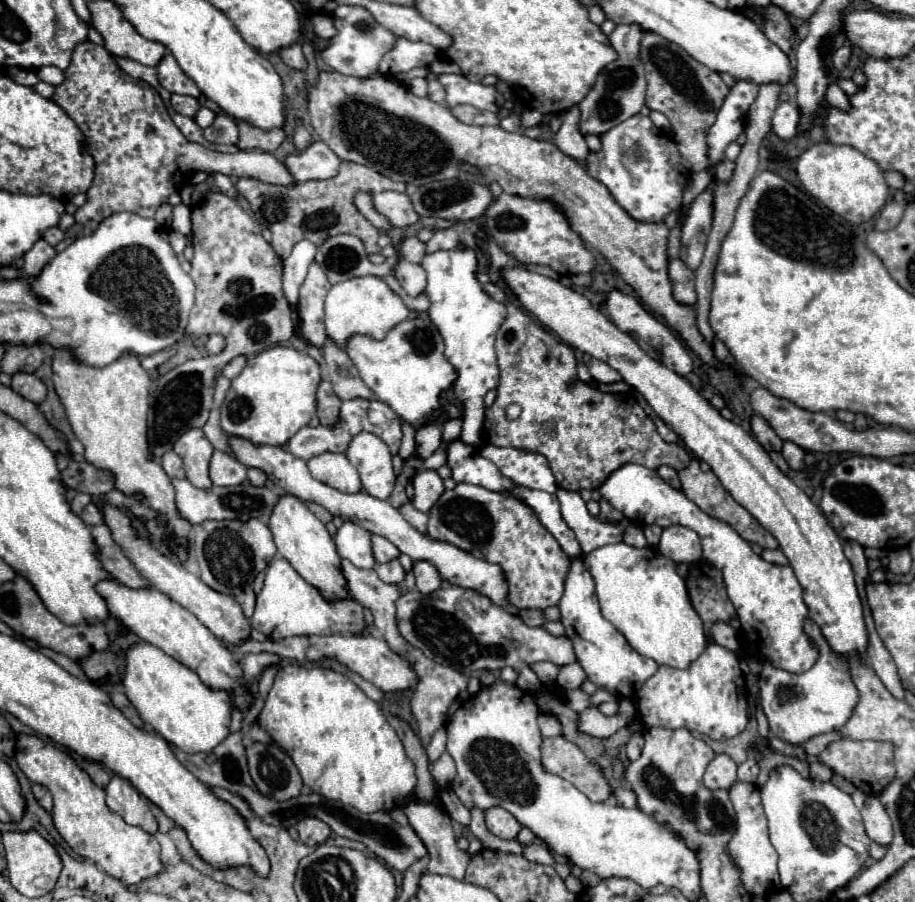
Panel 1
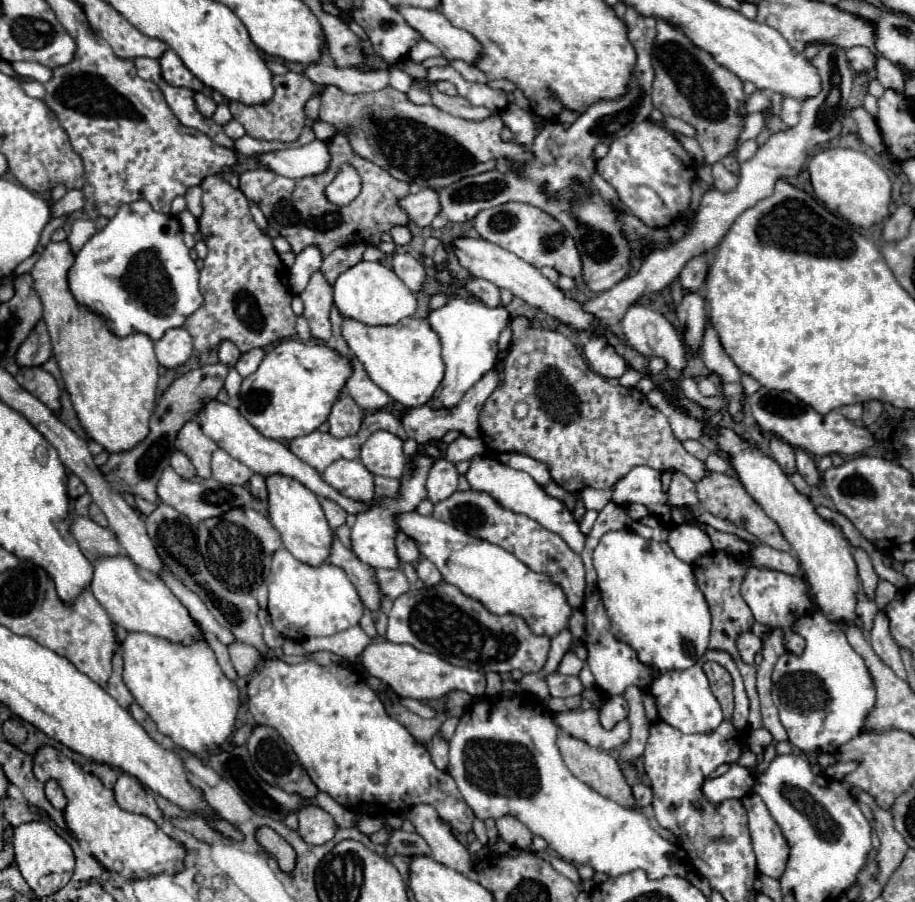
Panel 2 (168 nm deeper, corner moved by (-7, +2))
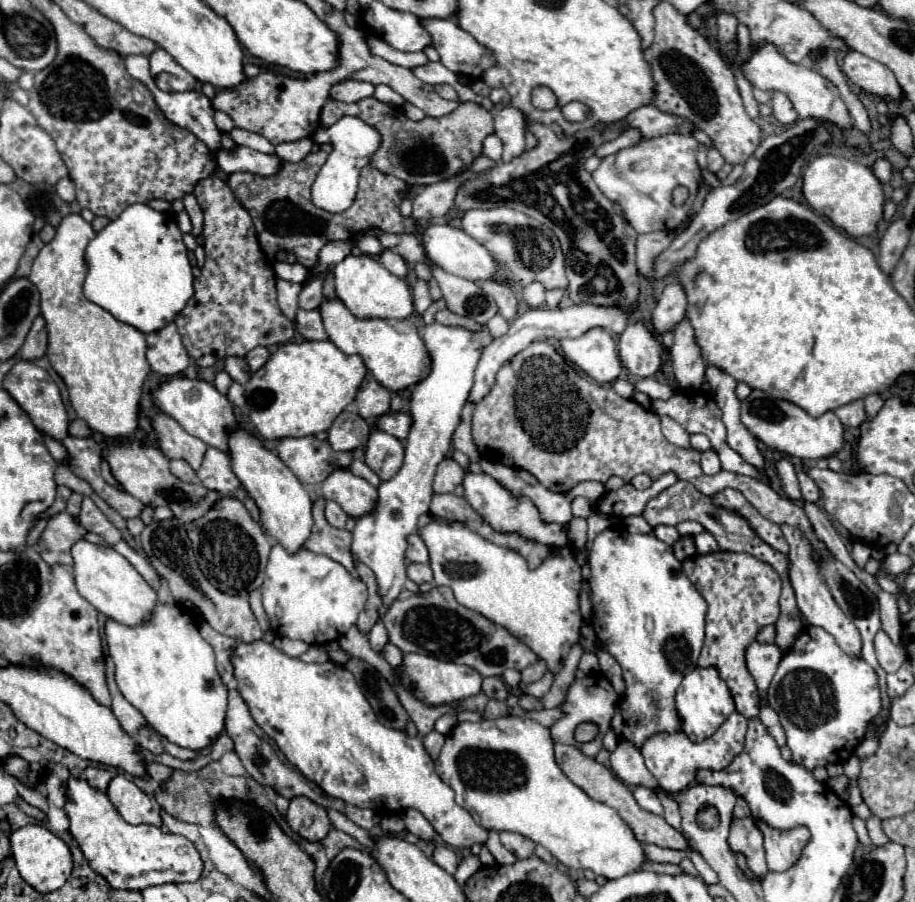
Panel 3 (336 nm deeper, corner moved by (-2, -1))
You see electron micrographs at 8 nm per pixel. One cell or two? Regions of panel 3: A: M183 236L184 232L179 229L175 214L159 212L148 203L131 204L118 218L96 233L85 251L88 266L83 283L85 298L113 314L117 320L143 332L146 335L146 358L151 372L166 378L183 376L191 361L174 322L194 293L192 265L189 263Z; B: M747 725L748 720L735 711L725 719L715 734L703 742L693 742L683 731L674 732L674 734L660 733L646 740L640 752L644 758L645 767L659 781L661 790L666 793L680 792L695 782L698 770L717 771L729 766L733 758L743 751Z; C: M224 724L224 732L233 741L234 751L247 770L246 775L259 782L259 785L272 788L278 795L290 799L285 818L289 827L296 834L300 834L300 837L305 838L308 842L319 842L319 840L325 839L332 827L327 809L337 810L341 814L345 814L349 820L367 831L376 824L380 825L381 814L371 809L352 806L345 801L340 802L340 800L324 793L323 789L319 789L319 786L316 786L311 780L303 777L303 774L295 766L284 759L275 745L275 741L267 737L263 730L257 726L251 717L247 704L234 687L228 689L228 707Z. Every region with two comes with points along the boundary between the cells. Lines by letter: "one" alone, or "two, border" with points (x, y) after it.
A: two, border (173, 322), (170, 321), (159, 329), (145, 334)
B: one
C: two, border (290, 799), (302, 795), (326, 809)

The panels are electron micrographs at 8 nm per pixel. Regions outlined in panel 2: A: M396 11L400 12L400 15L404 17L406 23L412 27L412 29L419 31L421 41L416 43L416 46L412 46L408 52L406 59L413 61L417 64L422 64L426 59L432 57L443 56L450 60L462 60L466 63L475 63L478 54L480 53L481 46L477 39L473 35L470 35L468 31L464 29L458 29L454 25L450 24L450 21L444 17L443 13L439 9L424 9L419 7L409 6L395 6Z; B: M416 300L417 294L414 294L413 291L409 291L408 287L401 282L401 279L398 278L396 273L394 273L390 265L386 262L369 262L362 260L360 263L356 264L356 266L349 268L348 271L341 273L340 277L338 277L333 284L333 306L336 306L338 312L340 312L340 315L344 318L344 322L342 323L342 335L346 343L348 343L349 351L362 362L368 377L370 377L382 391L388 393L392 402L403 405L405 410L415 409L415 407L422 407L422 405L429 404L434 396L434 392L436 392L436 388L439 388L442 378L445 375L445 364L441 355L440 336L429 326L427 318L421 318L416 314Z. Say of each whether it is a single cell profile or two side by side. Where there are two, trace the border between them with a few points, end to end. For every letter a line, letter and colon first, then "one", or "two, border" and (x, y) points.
A: two, border (421, 39), (424, 38), (433, 43), (442, 55)
B: two, border (417, 314), (406, 316), (394, 324), (379, 325), (370, 325), (353, 318), (344, 318)

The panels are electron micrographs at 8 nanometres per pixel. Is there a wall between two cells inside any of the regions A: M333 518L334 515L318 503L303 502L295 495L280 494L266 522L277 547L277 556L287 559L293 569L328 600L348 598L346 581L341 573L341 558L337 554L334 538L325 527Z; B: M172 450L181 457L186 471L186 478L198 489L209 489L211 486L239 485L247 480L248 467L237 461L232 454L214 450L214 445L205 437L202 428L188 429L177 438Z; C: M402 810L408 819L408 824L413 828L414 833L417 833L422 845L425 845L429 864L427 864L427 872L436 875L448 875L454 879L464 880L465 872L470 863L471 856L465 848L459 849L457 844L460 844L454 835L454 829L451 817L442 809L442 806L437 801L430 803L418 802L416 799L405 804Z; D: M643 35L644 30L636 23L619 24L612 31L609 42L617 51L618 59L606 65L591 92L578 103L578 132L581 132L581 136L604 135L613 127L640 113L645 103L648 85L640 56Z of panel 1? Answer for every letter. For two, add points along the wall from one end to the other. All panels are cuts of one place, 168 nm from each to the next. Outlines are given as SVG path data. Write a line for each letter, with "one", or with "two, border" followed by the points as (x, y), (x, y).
A: two, border (306, 502), (306, 506), (324, 524)
B: two, border (214, 450), (210, 456), (207, 470), (212, 485)
C: one
D: one

